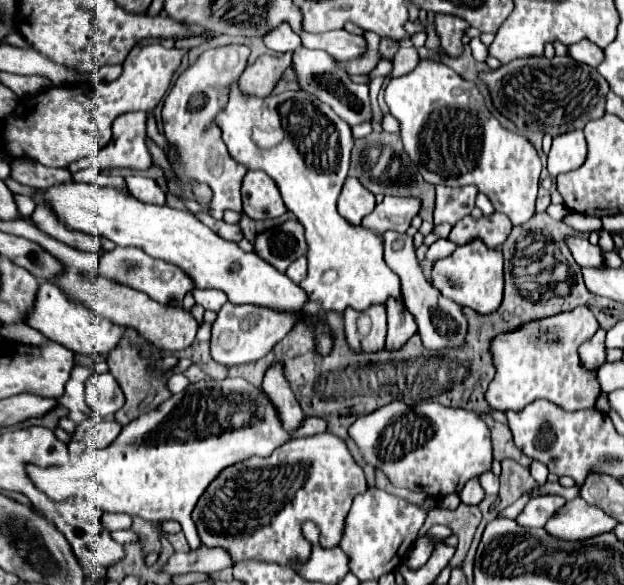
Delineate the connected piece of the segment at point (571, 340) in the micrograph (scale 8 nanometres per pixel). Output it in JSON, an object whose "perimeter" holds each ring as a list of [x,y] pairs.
{"perimeter":[[[577,306],[555,316],[529,320],[513,332],[497,334],[491,340],[491,356],[495,378],[489,384],[485,398],[495,410],[523,410],[537,398],[551,400],[565,410],[593,408],[599,394],[599,378],[595,370],[587,370],[579,358],[579,346],[587,342],[599,324],[589,306]]]}

